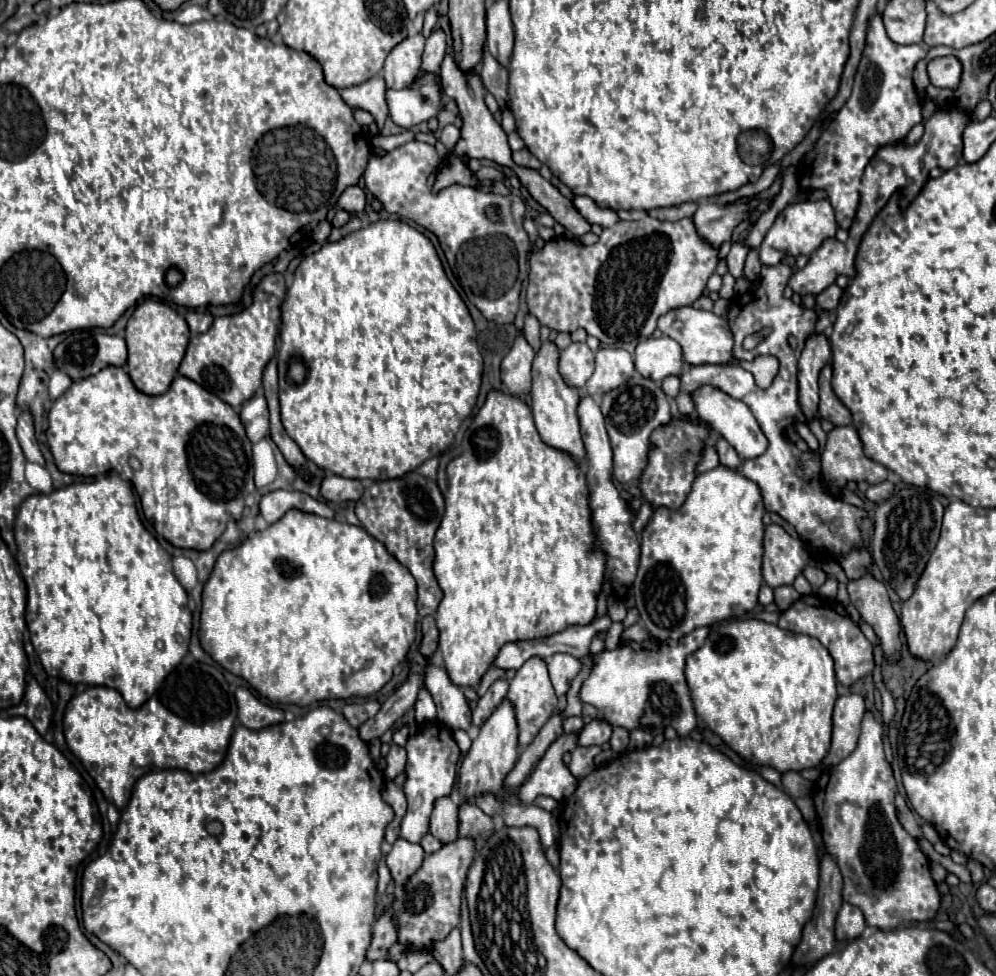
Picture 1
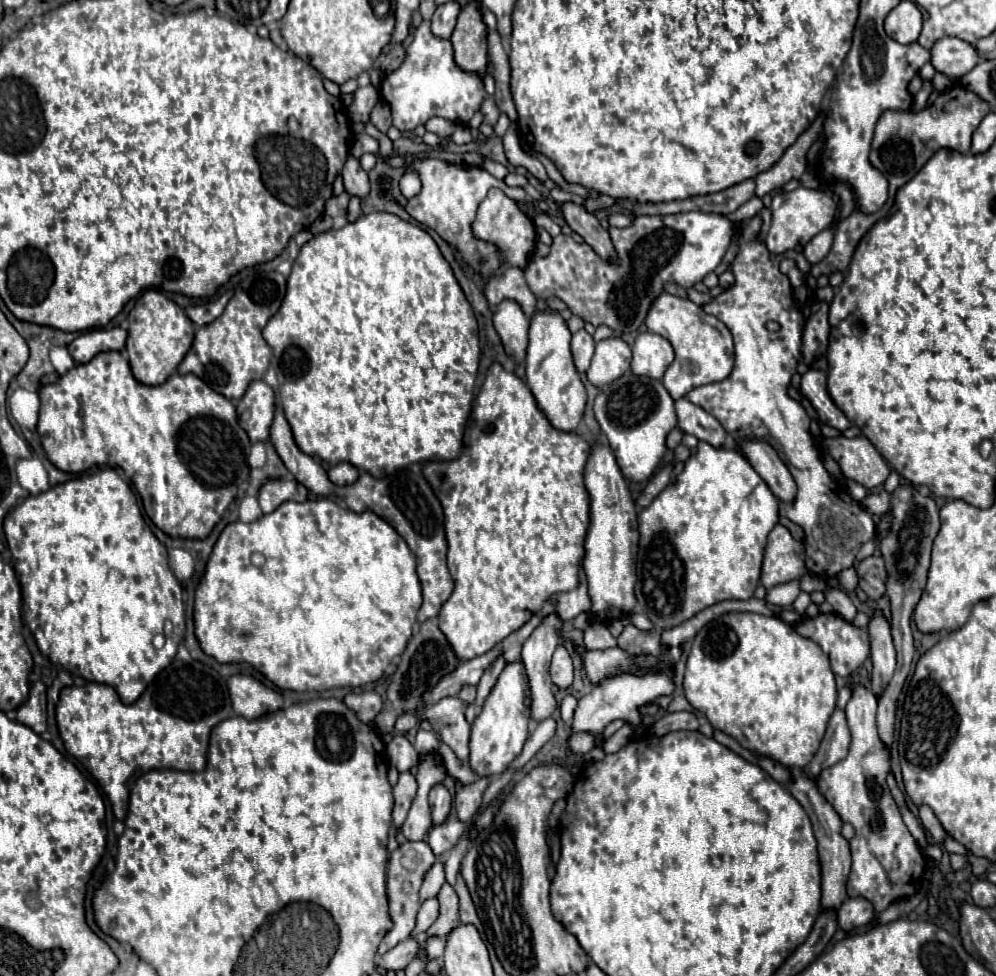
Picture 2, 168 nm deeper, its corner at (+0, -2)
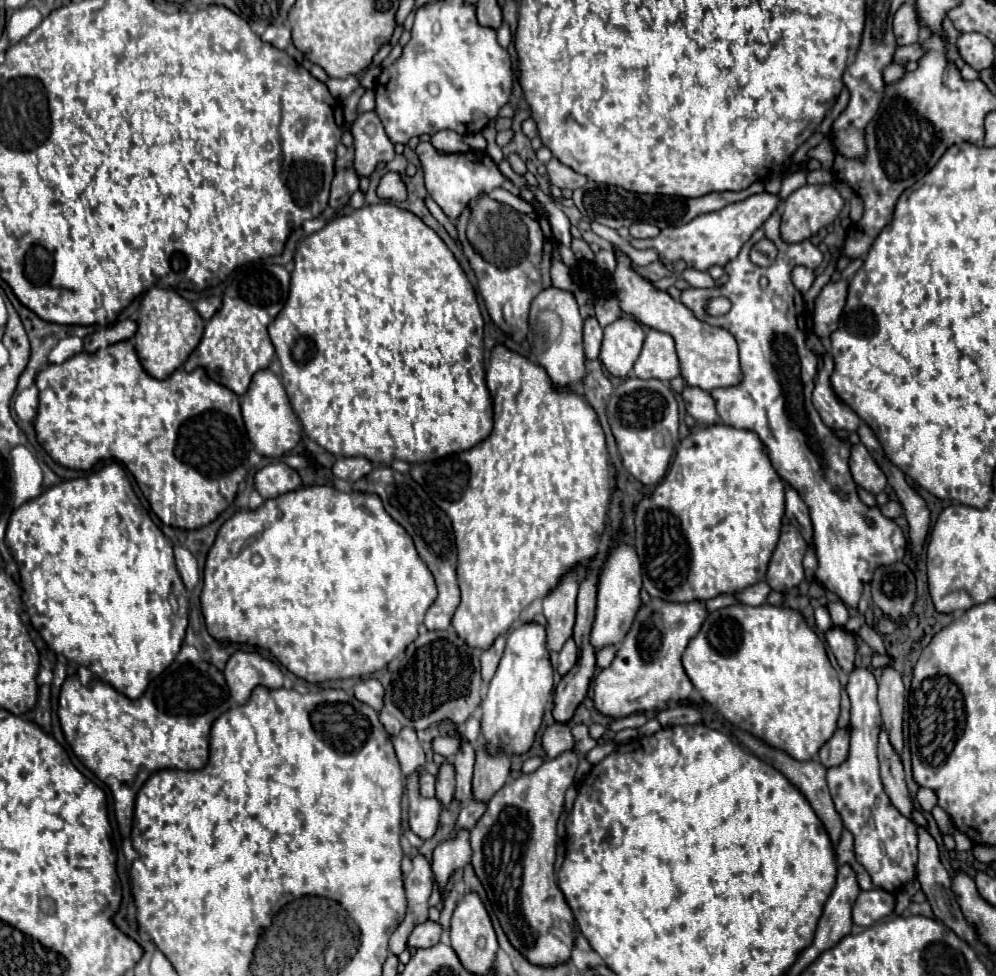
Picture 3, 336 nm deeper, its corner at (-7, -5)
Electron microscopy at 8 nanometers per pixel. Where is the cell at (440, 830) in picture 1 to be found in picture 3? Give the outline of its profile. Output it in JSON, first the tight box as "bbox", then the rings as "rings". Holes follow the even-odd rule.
{"bbox":[436,762,454,806],"rings":[[[450,762],[440,766],[440,774],[436,778],[436,800],[442,806],[450,806],[454,798],[454,766]]]}

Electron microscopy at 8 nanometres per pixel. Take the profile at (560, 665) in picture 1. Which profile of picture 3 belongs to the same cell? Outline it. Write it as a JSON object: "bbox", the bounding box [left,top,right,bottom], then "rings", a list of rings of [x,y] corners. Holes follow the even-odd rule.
{"bbox":[556,638,578,676],"rings":[[[570,638],[570,640],[564,644],[562,652],[558,654],[558,668],[556,668],[558,674],[560,674],[560,676],[566,676],[566,674],[574,668],[576,660],[578,660],[578,650],[576,650],[574,640]]]}

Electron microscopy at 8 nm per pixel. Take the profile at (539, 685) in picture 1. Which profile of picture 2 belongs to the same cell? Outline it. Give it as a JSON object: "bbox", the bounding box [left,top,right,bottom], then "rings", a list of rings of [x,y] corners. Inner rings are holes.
{"bbox":[521,613,563,721],"rings":[[[549,613],[541,619],[541,625],[531,633],[531,637],[525,641],[523,645],[523,651],[521,651],[521,661],[527,669],[527,675],[529,675],[529,685],[531,685],[531,717],[537,719],[537,721],[543,721],[547,717],[551,717],[551,713],[555,711],[557,703],[555,703],[555,697],[553,697],[553,681],[549,677],[549,661],[553,657],[553,651],[555,647],[561,643],[561,627],[563,627],[563,621],[559,615],[555,613]]]}

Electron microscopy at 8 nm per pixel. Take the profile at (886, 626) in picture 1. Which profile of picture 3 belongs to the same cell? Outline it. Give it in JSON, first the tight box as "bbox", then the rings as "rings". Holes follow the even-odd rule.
{"bbox":[878,666,904,752],"rings":[[[886,666],[880,680],[878,680],[878,704],[882,710],[882,722],[884,722],[884,730],[888,730],[890,734],[890,742],[894,746],[896,752],[902,752],[902,712],[904,712],[904,684],[902,684],[902,676],[898,670],[894,670],[892,666]]]}

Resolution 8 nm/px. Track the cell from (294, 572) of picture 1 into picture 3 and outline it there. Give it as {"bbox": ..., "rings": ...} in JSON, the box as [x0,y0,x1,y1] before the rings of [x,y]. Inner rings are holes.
{"bbox":[202,486,436,684],"rings":[[[312,486],[300,488],[278,498],[266,500],[258,510],[240,510],[230,520],[222,524],[218,530],[216,542],[206,558],[204,568],[204,604],[202,614],[206,620],[206,628],[210,636],[220,644],[248,644],[268,650],[282,666],[286,666],[298,678],[320,684],[326,680],[346,680],[346,678],[362,678],[374,674],[388,666],[396,656],[400,656],[412,640],[418,636],[418,626],[424,620],[428,606],[436,600],[436,582],[428,566],[420,560],[412,538],[408,532],[390,518],[384,510],[380,498],[376,494],[362,492],[338,492],[328,486]]]}

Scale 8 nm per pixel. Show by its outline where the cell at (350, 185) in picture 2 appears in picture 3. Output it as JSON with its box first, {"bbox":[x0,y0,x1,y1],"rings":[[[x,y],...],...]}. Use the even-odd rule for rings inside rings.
{"bbox":[350,112,394,178],"rings":[[[364,112],[350,126],[354,136],[354,172],[360,178],[368,178],[378,162],[390,162],[394,158],[394,144],[388,140],[380,118],[374,112]]]}

